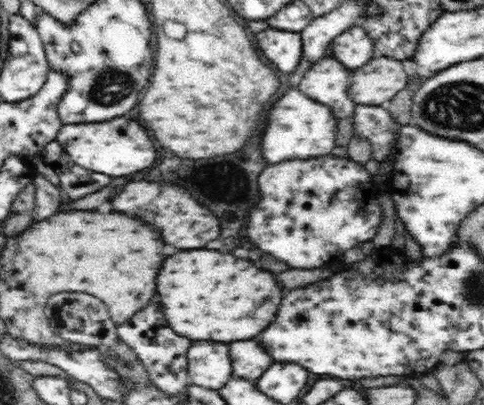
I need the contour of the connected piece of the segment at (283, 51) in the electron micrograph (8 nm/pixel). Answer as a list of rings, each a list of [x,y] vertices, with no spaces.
[[[265,29],[261,33],[255,33],[255,45],[283,73],[289,73],[291,69],[295,69],[301,57],[299,33]]]

